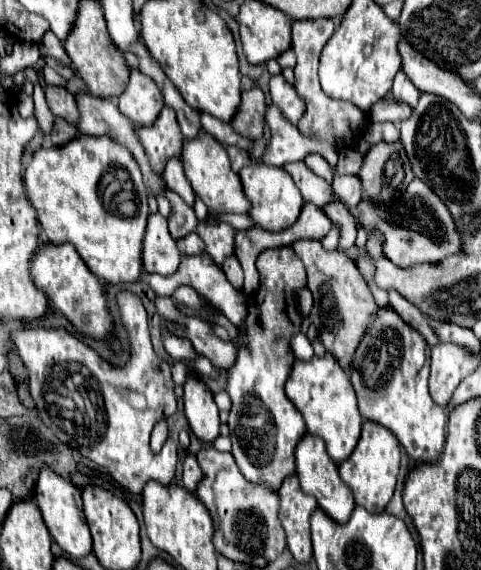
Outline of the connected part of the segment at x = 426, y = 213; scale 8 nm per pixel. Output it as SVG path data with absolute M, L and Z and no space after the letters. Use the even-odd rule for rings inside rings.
M417 177L411 189L407 189L405 195L391 199L391 203L383 205L375 199L361 199L353 209L349 207L349 211L361 229L365 229L367 233L377 229L383 235L383 253L399 267L413 267L417 263L437 263L445 257L461 253L463 241L455 231L455 223L449 209L437 197L437 193Z

